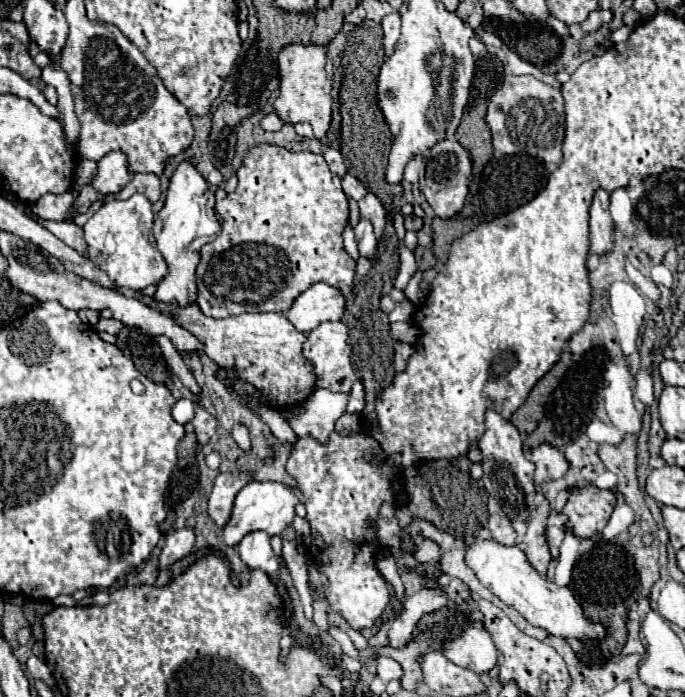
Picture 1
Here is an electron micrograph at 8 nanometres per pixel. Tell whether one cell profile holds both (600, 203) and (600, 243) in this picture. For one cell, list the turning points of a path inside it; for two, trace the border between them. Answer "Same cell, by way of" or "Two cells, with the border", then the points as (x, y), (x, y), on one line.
Same cell, by way of (594, 223)

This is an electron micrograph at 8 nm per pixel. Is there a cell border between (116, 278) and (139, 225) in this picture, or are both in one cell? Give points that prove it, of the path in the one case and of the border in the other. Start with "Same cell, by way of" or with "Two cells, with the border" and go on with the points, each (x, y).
Same cell, by way of (128, 253)

